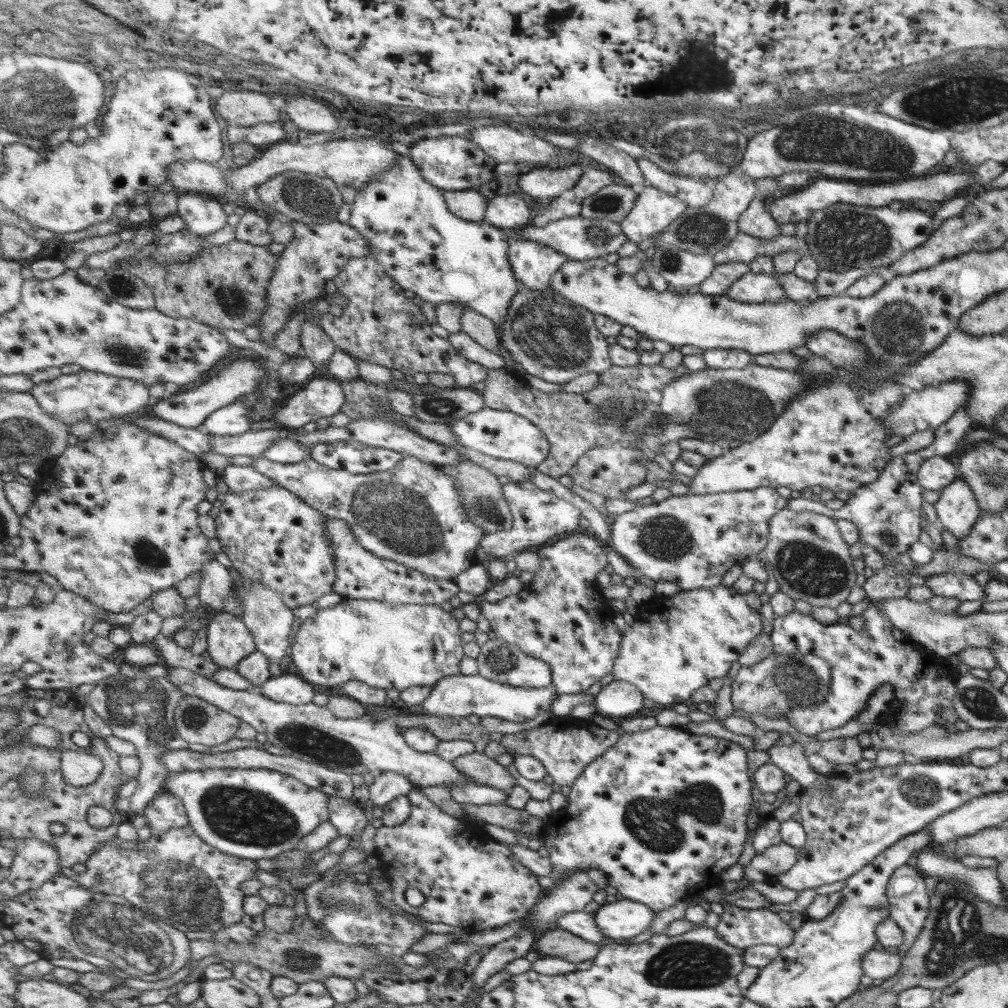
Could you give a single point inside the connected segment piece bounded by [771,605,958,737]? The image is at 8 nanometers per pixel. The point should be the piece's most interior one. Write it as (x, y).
(861, 661)

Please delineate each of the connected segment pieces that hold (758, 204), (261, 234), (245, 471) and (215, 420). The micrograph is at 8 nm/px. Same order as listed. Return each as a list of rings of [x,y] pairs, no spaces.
[[[755,196],[750,201],[748,208],[740,215],[737,226],[739,231],[745,234],[766,240],[781,234],[778,229],[780,224],[775,222],[759,196]]]
[[[254,209],[244,210],[237,226],[237,239],[264,247],[274,244],[276,241],[271,232],[270,219],[271,217],[260,216],[260,212]]]
[[[254,464],[250,466],[229,465],[223,471],[222,479],[227,483],[231,493],[264,487],[284,487],[260,472]]]
[[[232,403],[208,417],[204,428],[216,436],[240,436],[250,430],[250,408]]]

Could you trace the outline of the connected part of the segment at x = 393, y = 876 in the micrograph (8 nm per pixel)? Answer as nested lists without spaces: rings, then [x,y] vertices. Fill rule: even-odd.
[[[415,789],[410,795],[410,800],[412,800],[412,816],[408,818],[408,821],[404,822],[403,825],[398,826],[388,826],[384,824],[377,830],[375,845],[371,850],[373,860],[381,865],[384,870],[387,870],[387,880],[392,882],[392,894],[393,901],[395,904],[401,906],[401,908],[410,912],[414,915],[420,915],[430,922],[443,922],[444,924],[449,924],[462,931],[478,932],[486,931],[487,929],[494,929],[496,927],[502,927],[507,925],[512,925],[512,922],[518,922],[523,920],[532,911],[532,908],[539,903],[539,901],[546,894],[546,890],[540,886],[538,882],[538,875],[528,866],[524,866],[524,863],[520,862],[519,859],[515,858],[514,851],[511,848],[502,843],[495,842],[490,838],[490,836],[485,833],[484,828],[475,823],[469,823],[468,821],[458,820],[458,818],[443,812],[428,796],[425,796],[419,790]],[[410,888],[418,888],[426,898],[426,902],[418,907],[412,906],[408,900],[406,900],[406,892]]]

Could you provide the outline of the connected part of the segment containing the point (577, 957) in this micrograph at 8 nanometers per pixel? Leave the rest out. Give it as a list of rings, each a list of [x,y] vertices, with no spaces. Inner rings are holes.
[[[564,928],[546,931],[538,940],[535,950],[541,956],[555,956],[577,963],[596,960],[601,951],[598,943],[588,942]]]

